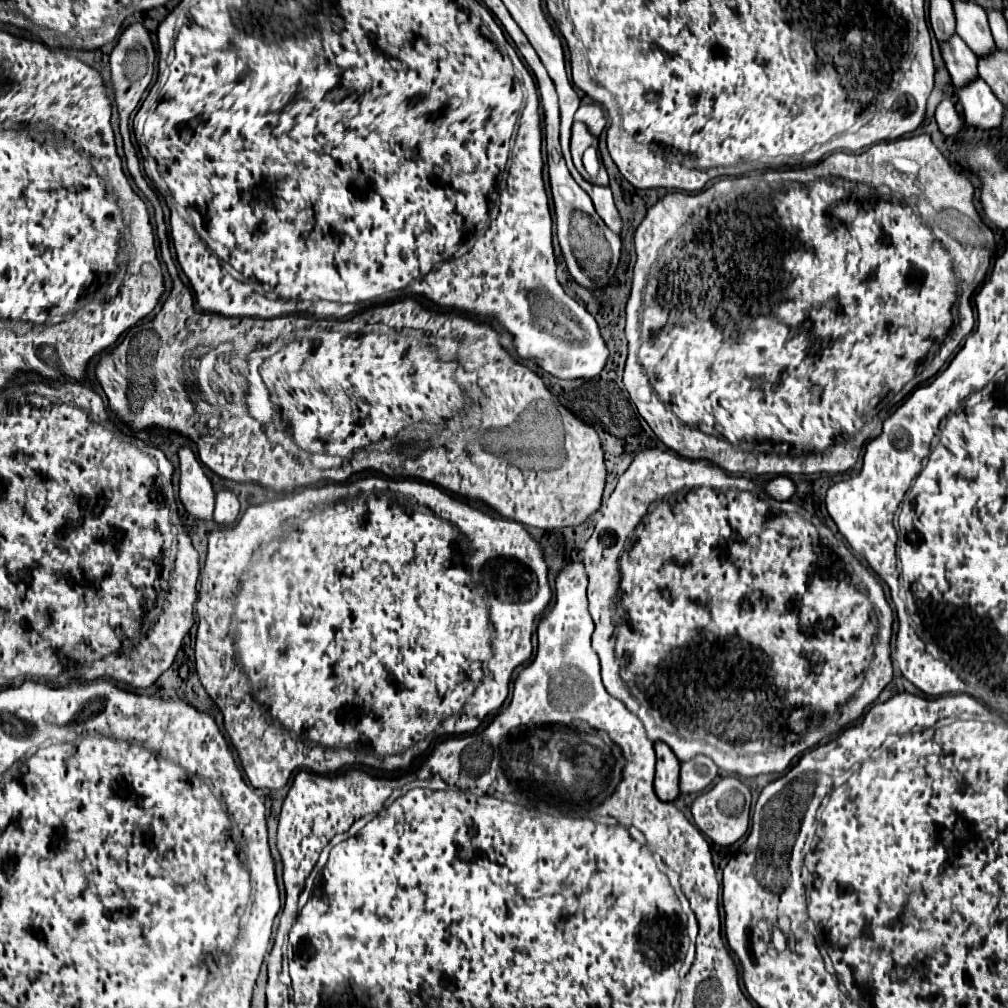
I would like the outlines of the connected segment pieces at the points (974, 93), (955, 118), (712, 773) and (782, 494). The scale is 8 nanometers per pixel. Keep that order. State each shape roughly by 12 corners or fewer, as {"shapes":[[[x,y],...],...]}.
{"shapes":[[[982,78],[960,88],[968,126],[992,130],[1004,106]],[[950,100],[936,108],[936,122],[944,136],[958,134],[964,122]],[[706,756],[682,762],[680,790],[700,794],[718,776]],[[788,476],[770,480],[764,488],[776,500],[790,500],[796,486]]]}

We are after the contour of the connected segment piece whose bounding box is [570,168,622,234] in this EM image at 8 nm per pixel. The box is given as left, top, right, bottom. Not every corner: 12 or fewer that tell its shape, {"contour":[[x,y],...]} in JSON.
{"contour":[[576,168],[570,170],[580,188],[588,192],[598,216],[614,232],[622,232],[622,218],[610,188],[586,182]]}

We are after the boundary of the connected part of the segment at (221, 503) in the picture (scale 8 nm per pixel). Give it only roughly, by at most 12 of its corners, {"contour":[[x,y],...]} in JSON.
{"contour":[[230,490],[216,494],[214,520],[232,526],[240,502]]}

